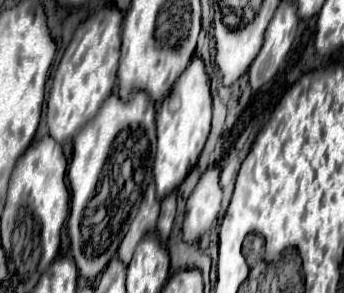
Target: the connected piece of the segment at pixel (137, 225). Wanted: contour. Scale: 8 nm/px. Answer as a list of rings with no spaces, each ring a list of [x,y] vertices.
[[[149,185],[145,195],[143,195],[143,201],[139,205],[139,211],[133,219],[133,223],[129,225],[129,231],[125,233],[119,249],[117,249],[117,257],[127,265],[131,261],[131,255],[133,255],[133,249],[135,245],[139,243],[139,239],[143,237],[143,233],[147,231],[155,231],[155,223],[157,223],[157,217],[159,217],[159,201],[155,197],[155,187]]]

